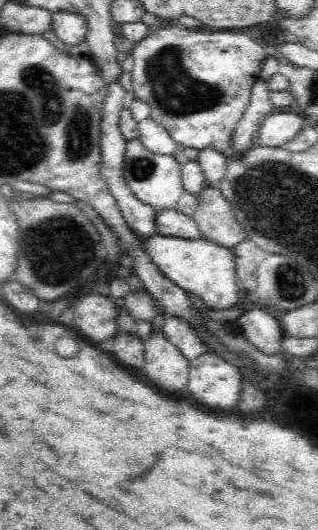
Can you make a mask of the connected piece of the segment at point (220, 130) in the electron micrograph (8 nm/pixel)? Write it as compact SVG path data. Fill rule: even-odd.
M177 25L156 28L145 39L134 43L130 52L134 59L130 71L134 97L149 105L151 120L165 128L175 143L200 151L212 148L231 159L235 156L233 132L249 107L253 84L260 77L262 63L269 52L264 48L245 30L199 33Z

